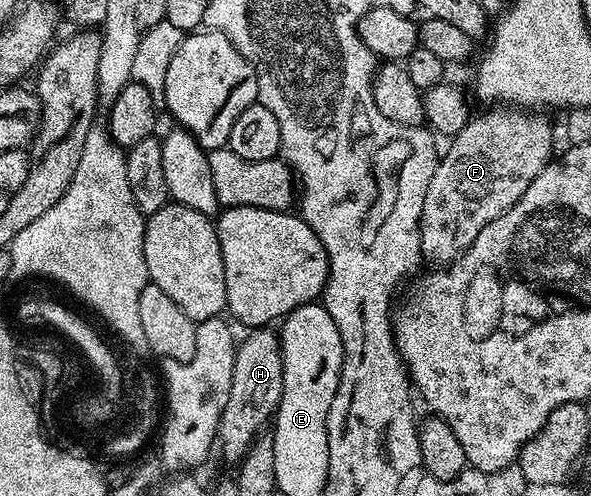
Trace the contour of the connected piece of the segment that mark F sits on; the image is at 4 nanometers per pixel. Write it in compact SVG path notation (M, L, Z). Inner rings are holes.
M491 110L472 117L442 153L428 183L420 215L422 259L447 266L469 248L487 223L519 200L527 186L552 159L553 130L541 116L527 110Z

